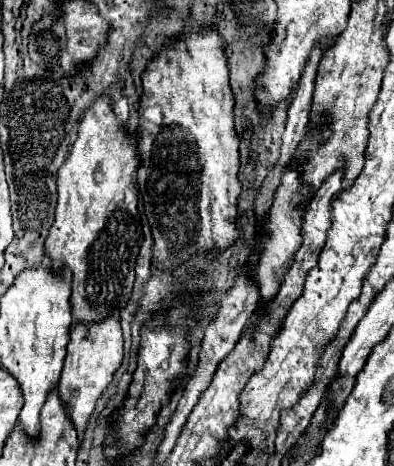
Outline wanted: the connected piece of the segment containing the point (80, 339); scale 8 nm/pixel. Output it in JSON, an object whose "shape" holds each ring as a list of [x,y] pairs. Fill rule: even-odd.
{"shape":[[[109,316],[95,324],[73,322],[71,340],[67,346],[67,358],[65,358],[65,366],[57,390],[59,390],[59,398],[69,410],[69,418],[73,422],[73,428],[77,430],[79,442],[83,442],[83,434],[95,410],[95,404],[99,396],[105,392],[105,388],[111,384],[113,374],[121,366],[121,360],[123,360],[123,336],[121,336],[121,326],[117,316]]]}

